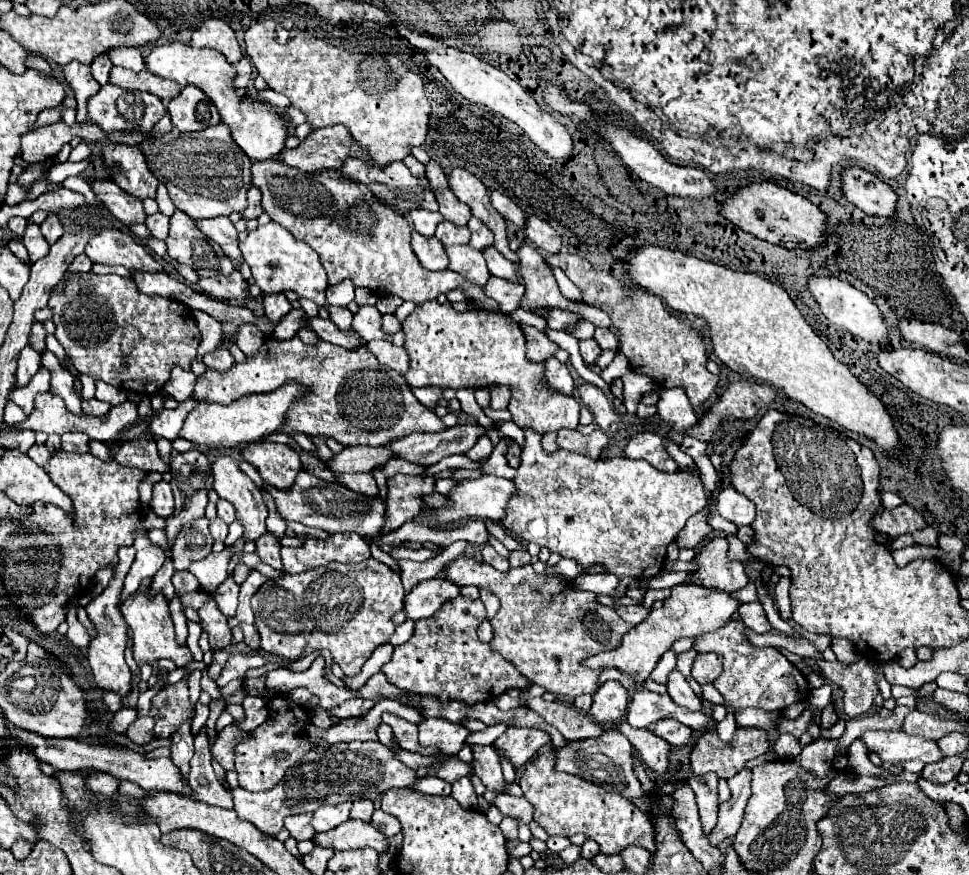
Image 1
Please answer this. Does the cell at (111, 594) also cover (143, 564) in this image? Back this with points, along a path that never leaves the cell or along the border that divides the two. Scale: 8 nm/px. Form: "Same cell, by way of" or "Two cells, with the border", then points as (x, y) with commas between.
Two cells, with the border (119, 604), (118, 601), (123, 593), (126, 575), (130, 572), (130, 567), (132, 567), (132, 563), (134, 563), (136, 558), (136, 547), (133, 544)

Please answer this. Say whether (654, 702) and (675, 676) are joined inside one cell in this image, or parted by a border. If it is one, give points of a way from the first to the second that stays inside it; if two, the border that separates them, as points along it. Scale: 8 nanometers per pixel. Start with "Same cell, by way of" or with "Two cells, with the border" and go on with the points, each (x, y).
Two cells, with the border (667, 694), (670, 695), (674, 703), (681, 705), (683, 708), (692, 710), (693, 712), (703, 711)

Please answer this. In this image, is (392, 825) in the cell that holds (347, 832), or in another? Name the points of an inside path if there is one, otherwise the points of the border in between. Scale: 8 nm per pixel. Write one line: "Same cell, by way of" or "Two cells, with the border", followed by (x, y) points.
Two cells, with the border (370, 822), (376, 829), (378, 829), (378, 831), (384, 833), (384, 835), (389, 840)

